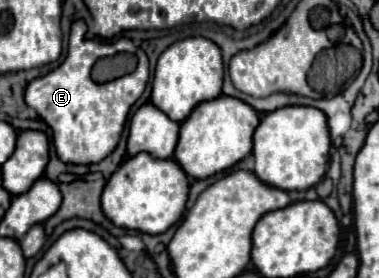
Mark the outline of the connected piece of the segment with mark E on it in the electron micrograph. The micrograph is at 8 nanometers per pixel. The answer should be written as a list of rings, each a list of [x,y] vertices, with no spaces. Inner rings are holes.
[[[78,19],[72,23],[72,29],[70,29],[66,59],[54,71],[42,77],[36,77],[28,83],[26,103],[32,109],[36,109],[36,113],[52,127],[54,145],[56,145],[58,157],[64,163],[76,163],[76,165],[100,163],[116,149],[128,111],[144,93],[148,75],[150,75],[148,57],[140,47],[136,47],[126,37],[120,37],[116,41],[114,39],[112,41],[86,39],[86,23],[84,19]],[[110,53],[118,53],[118,55],[106,57]],[[132,53],[136,53],[138,57]],[[90,69],[92,69],[92,77],[90,77]]]

